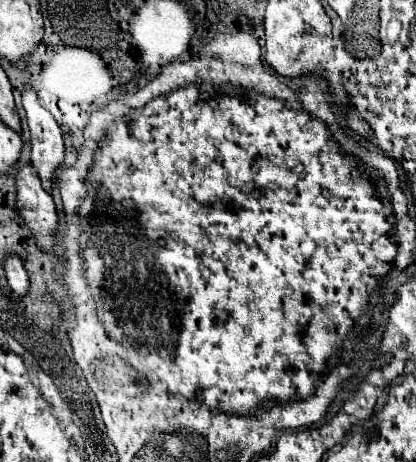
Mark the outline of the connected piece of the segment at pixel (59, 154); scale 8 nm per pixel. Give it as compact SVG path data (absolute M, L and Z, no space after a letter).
M22 93L30 133L32 133L32 165L38 171L42 187L52 191L52 175L64 161L64 141L56 119L38 103L34 93Z

